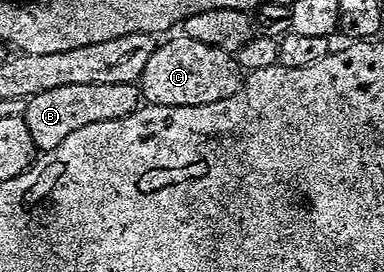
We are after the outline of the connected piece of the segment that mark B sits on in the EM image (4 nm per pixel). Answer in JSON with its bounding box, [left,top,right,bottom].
[22,83,140,152]

